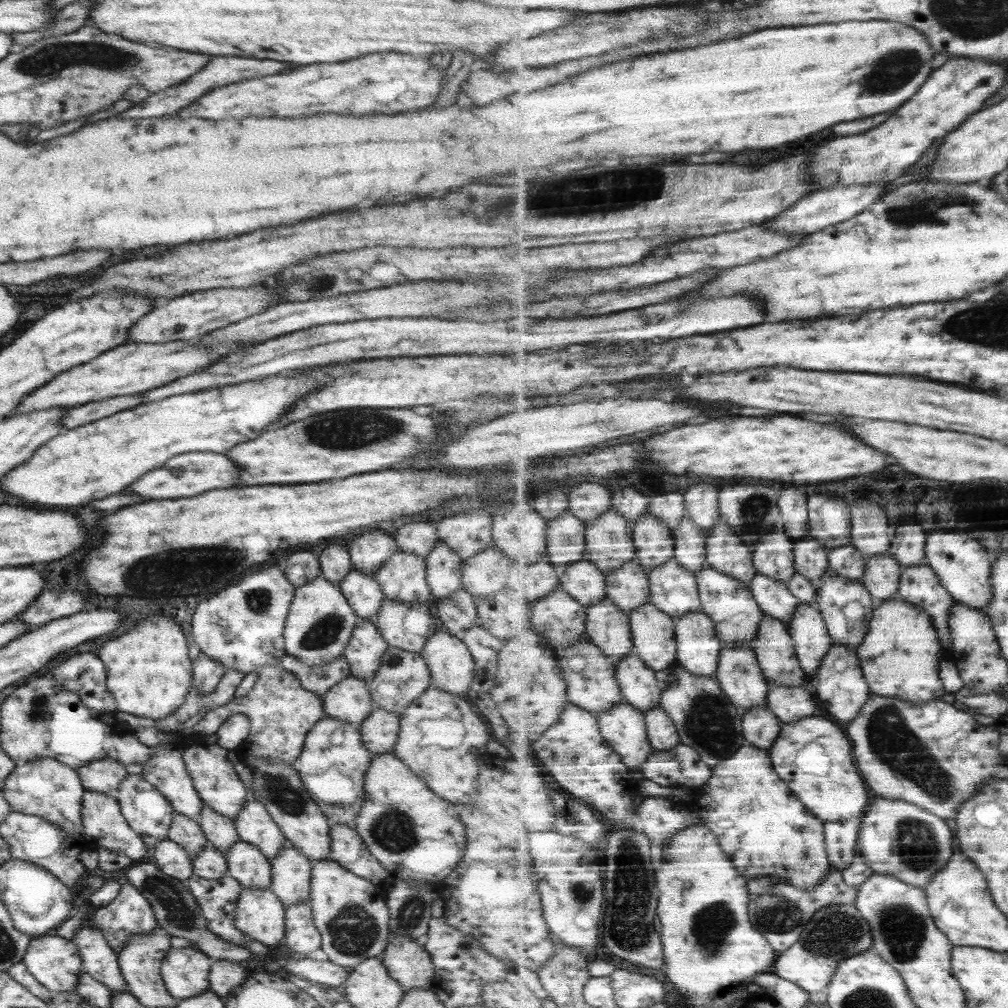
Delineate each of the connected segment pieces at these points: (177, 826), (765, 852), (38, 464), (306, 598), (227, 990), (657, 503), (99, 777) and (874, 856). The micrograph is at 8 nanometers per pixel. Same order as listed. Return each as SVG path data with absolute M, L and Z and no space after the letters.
M177 813L173 815L172 825L168 830L168 839L178 843L191 856L200 853L208 844L197 820L182 817Z
M745 744L732 758L714 768L714 776L701 790L697 805L700 816L718 835L722 848L733 859L734 865L749 881L779 877L784 882L806 890L817 888L830 875L832 864L826 844L825 822L798 798L789 782L778 774L768 748Z
M307 375L271 376L258 382L245 382L218 390L176 394L160 401L136 405L110 417L100 417L74 429L66 429L44 443L26 463L12 469L2 480L2 492L24 500L32 506L80 506L90 500L100 500L136 482L142 474L160 468L166 460L190 452L224 454L240 442L260 436L273 422L285 415L292 405L314 389L314 381Z
M319 575L308 584L295 587L283 632L285 654L295 656L310 667L325 666L337 656L343 656L359 621L359 616L348 605L341 588Z
M213 960L209 972L209 990L226 1000L250 975L252 966L244 963L234 964L231 960Z
M678 491L658 493L652 497L649 512L661 518L676 535L676 528L688 515L685 493Z
M107 757L81 766L77 773L85 790L108 795L114 795L127 775L125 765Z
M877 797L874 806L868 809L863 820L863 827L859 839L861 852L868 858L868 865L875 873L894 875L904 882L914 886L928 888L936 879L936 875L950 865L955 855L954 832L948 826L946 819L907 801L898 801L893 798Z

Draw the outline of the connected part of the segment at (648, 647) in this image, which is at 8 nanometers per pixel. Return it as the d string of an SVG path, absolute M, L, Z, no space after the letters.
M653 602L629 613L636 649L642 660L654 670L670 669L679 657L677 623Z

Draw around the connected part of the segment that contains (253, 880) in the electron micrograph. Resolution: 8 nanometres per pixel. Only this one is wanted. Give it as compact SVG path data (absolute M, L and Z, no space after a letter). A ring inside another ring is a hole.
M238 840L227 850L227 874L243 888L266 888L271 885L271 861L254 845Z

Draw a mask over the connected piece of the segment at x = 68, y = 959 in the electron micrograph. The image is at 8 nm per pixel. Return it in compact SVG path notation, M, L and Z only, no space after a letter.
M58 936L34 937L21 961L53 993L73 992L83 970L78 946Z

